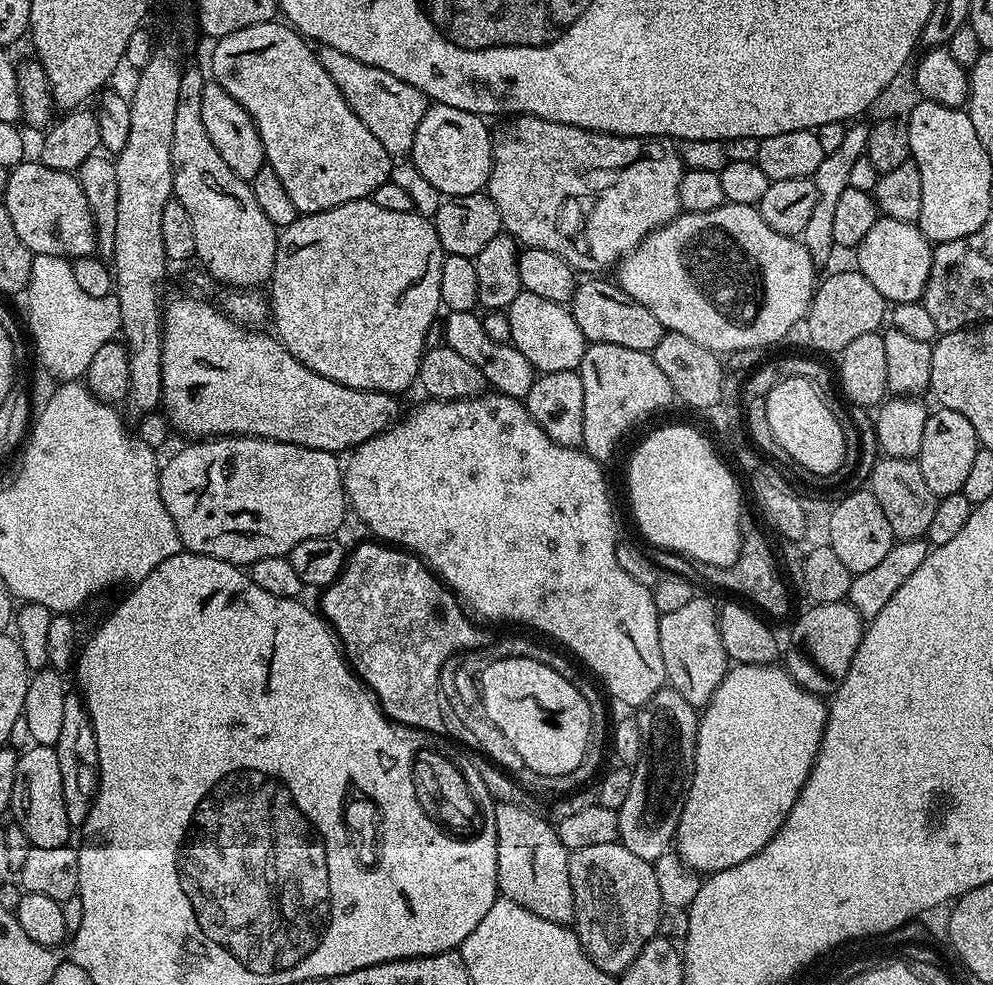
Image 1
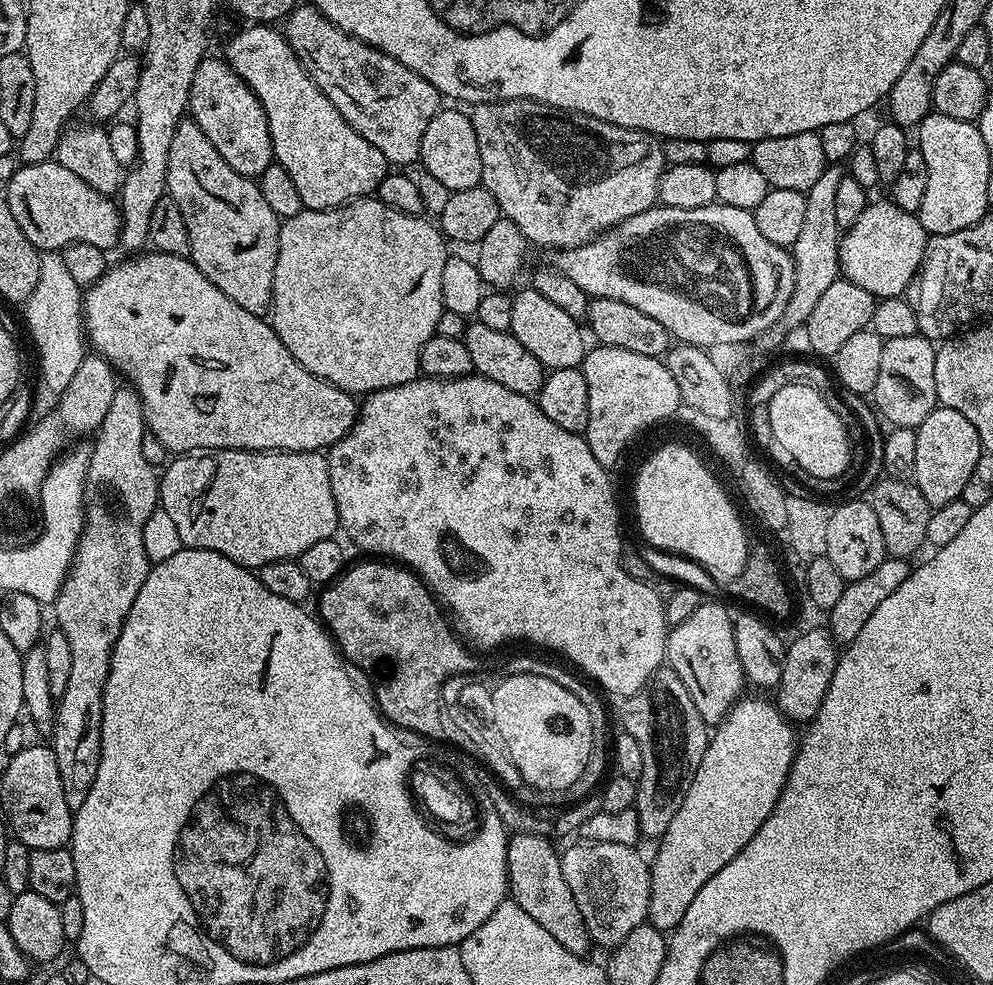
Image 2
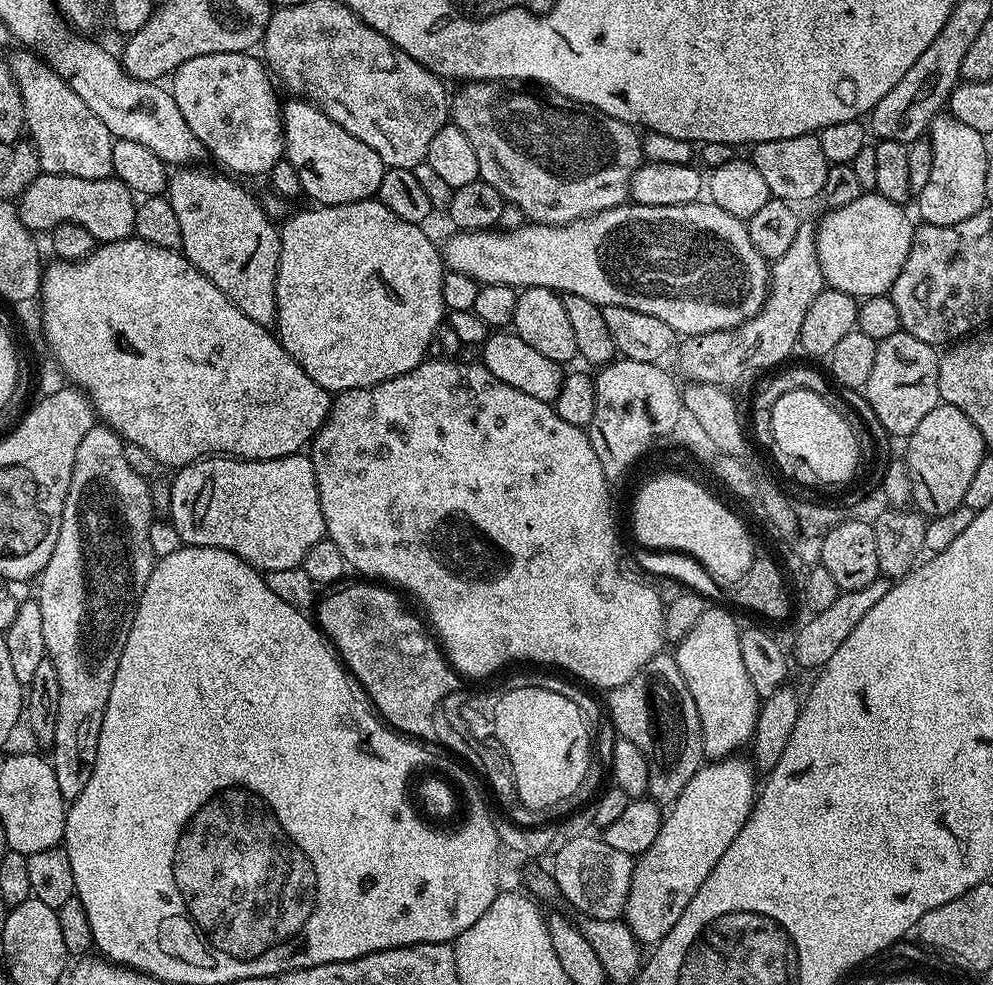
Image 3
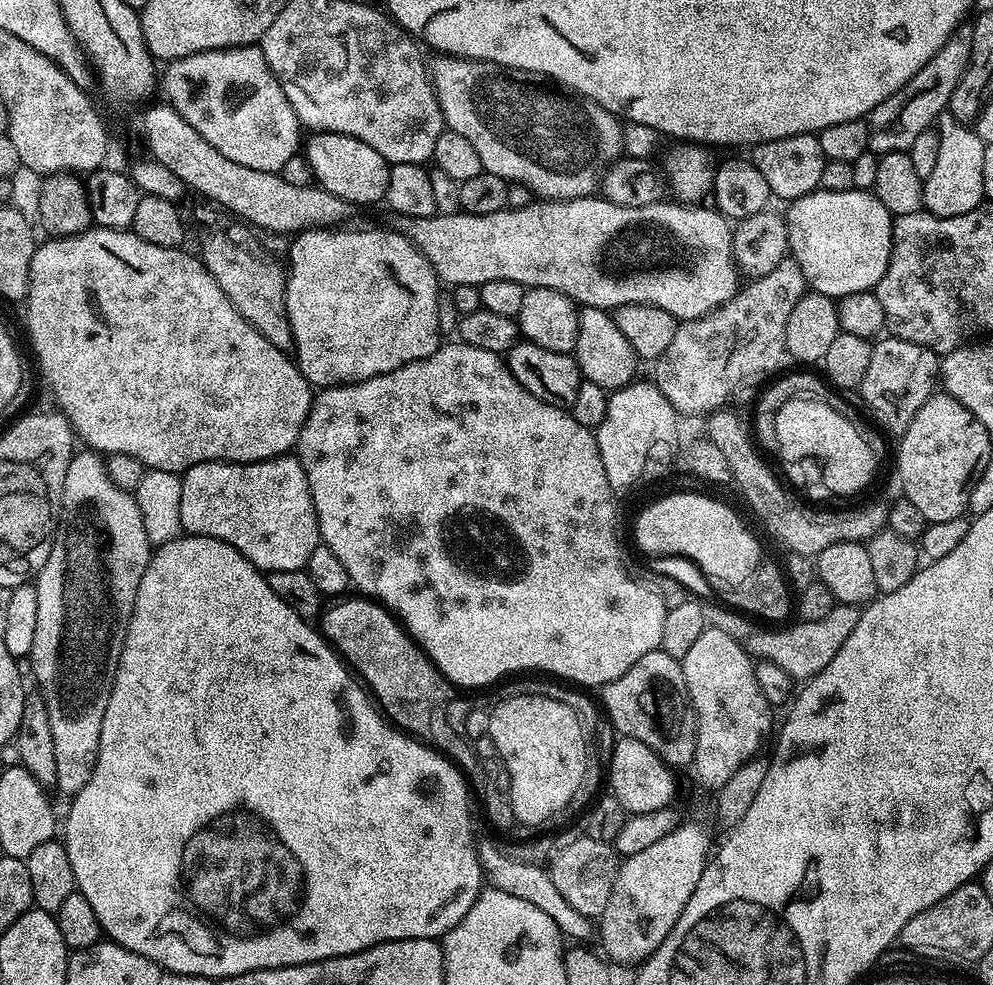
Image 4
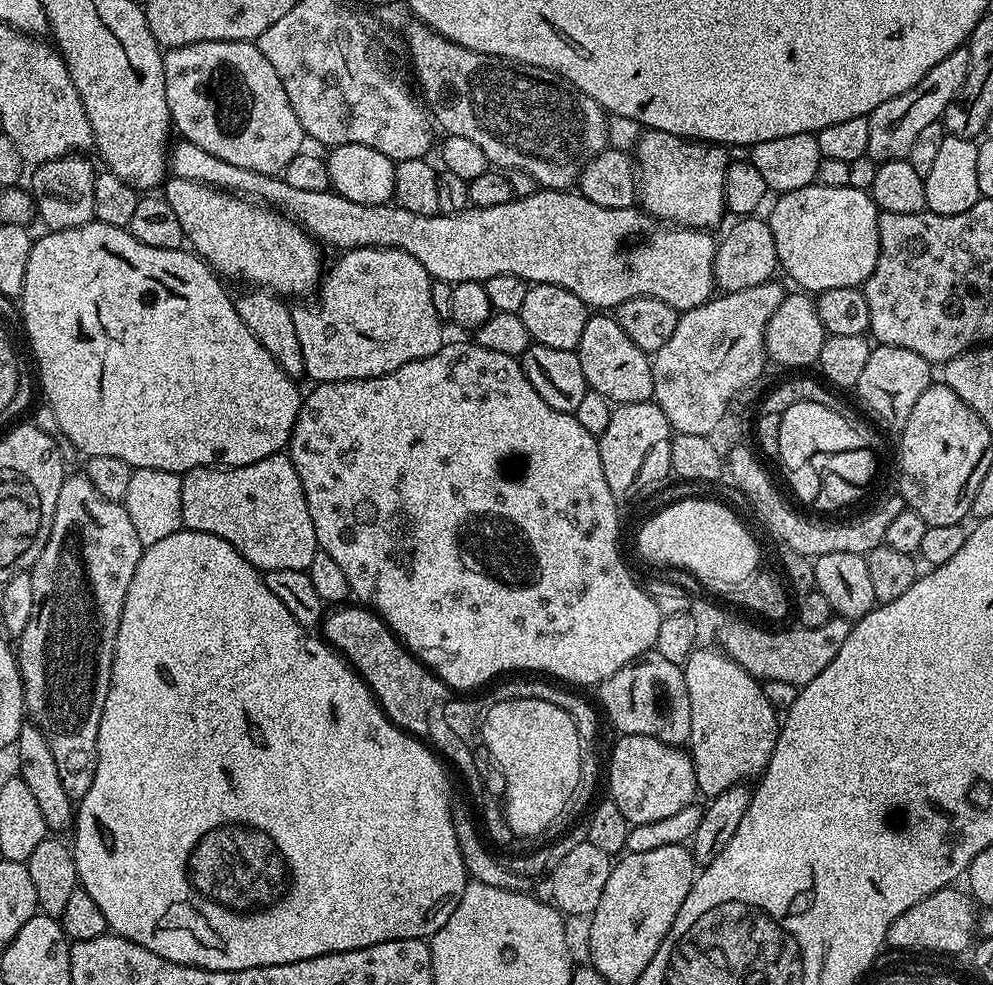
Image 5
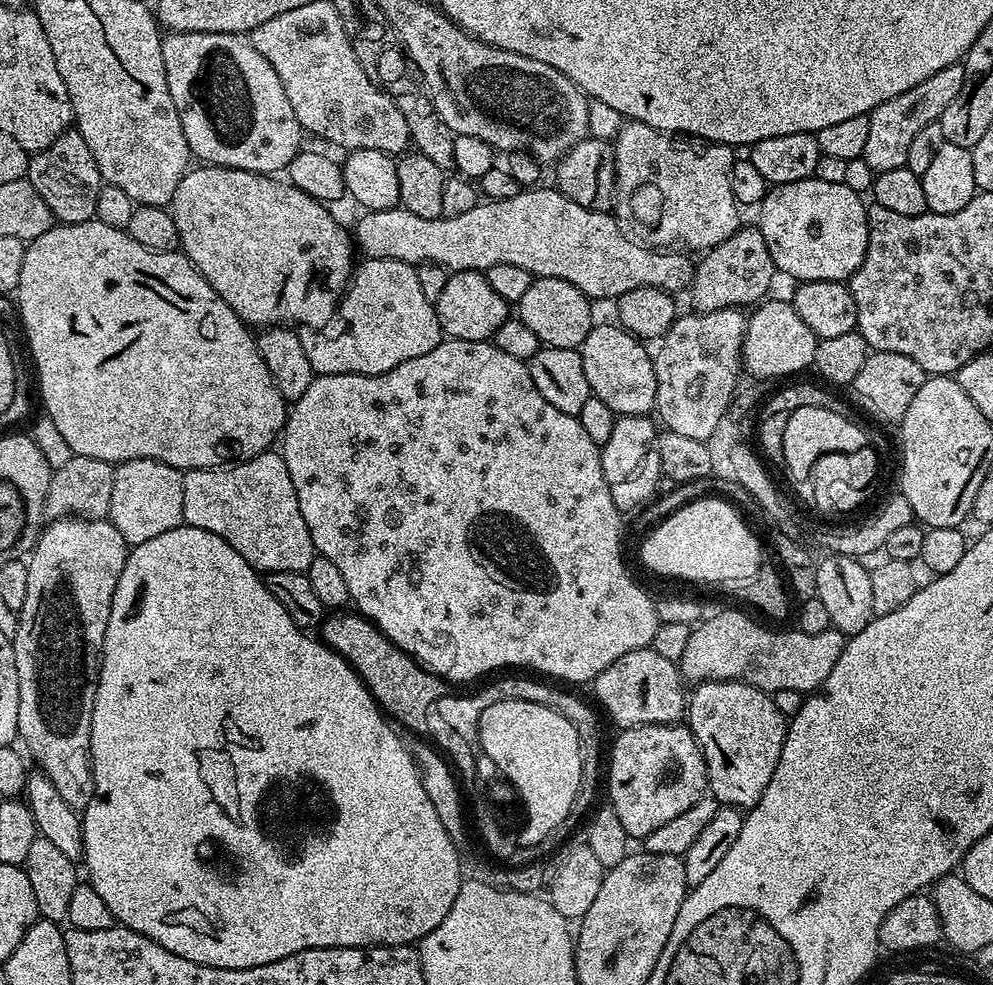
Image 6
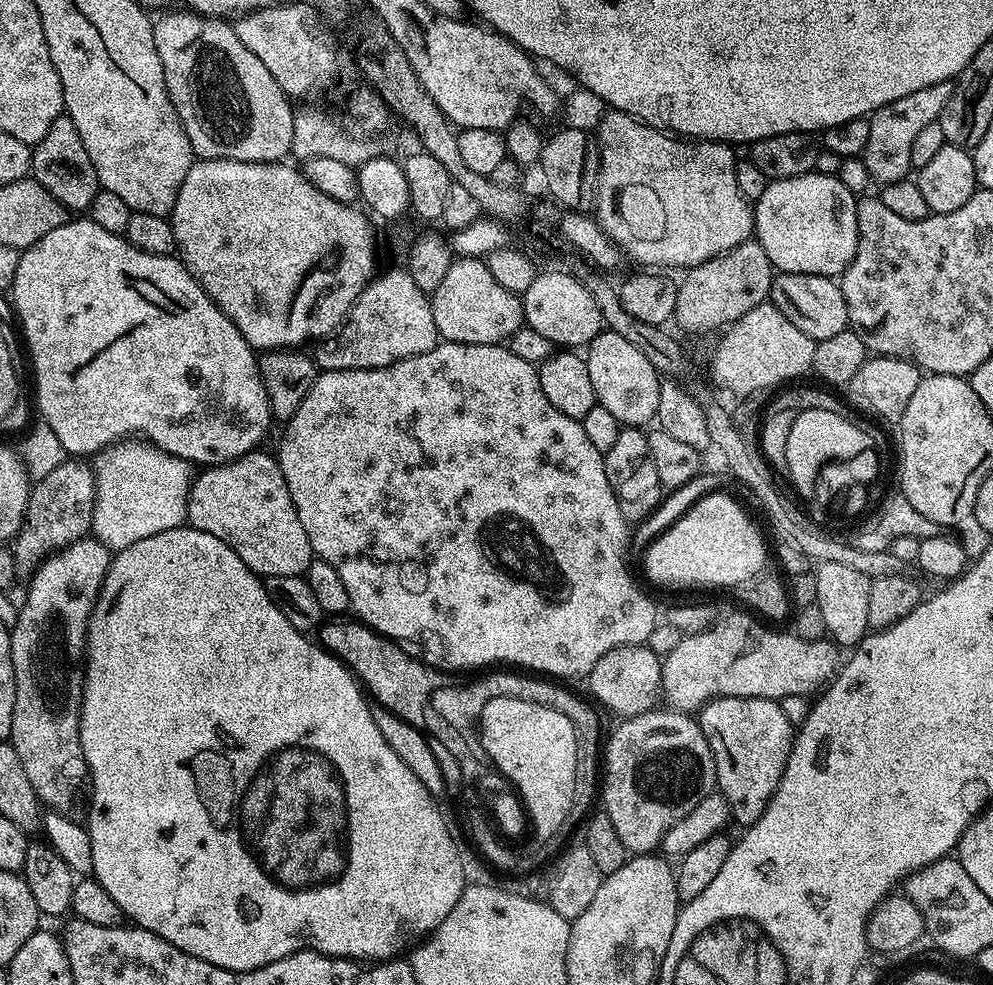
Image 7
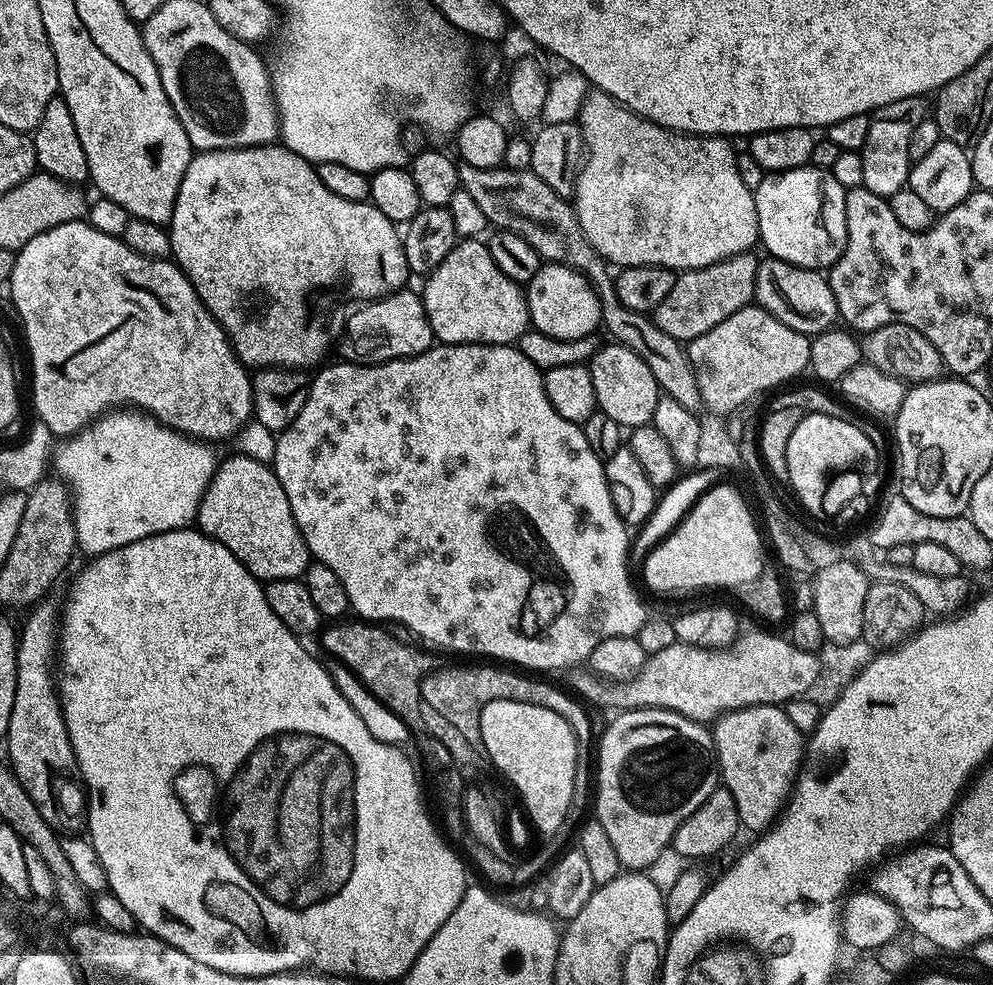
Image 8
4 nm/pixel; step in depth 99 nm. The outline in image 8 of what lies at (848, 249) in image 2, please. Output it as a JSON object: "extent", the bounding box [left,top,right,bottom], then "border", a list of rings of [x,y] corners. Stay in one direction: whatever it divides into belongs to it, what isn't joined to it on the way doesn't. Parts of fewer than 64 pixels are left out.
{"extent":[754,166,846,270],"border":[[[805,166],[786,170],[785,172],[769,172],[762,178],[762,186],[754,189],[756,209],[758,210],[759,243],[773,260],[790,262],[799,268],[827,270],[836,263],[846,246],[846,212],[845,189],[834,178],[827,168]]]}

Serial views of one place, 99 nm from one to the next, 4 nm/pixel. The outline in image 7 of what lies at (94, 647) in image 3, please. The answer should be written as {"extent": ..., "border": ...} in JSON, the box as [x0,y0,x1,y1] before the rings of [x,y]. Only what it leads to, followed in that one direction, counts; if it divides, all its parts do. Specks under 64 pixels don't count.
{"extent":[10,538,110,821],"border":[[[83,538],[76,540],[70,546],[52,553],[47,560],[34,572],[30,578],[32,585],[28,588],[28,597],[24,605],[19,605],[16,614],[16,623],[11,625],[12,637],[12,665],[14,666],[14,678],[16,679],[16,697],[14,698],[14,718],[12,719],[12,735],[10,743],[13,750],[18,754],[18,762],[22,762],[22,770],[26,770],[26,778],[30,778],[30,786],[34,786],[34,794],[37,800],[48,812],[56,812],[67,820],[79,821],[86,812],[86,781],[89,779],[88,764],[84,761],[82,746],[80,745],[80,697],[84,693],[84,673],[79,665],[86,656],[86,635],[88,632],[88,618],[92,612],[92,606],[100,586],[104,581],[104,573],[108,570],[110,549],[95,538]]]}

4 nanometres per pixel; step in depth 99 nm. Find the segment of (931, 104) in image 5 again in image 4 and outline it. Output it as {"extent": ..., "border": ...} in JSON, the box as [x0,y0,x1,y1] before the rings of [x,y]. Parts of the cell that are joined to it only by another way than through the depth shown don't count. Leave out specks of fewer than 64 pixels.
{"extent":[866,22,973,154],"border":[[[965,22],[958,25],[942,50],[938,50],[938,54],[934,54],[934,58],[930,58],[930,62],[926,62],[926,66],[922,66],[922,70],[918,70],[918,74],[914,74],[914,78],[910,78],[906,86],[902,86],[902,90],[890,94],[890,98],[874,106],[872,113],[866,117],[868,147],[871,151],[877,154],[906,152],[910,146],[914,146],[914,138],[918,138],[918,134],[939,121],[940,113],[947,109],[954,94],[954,86],[958,86],[970,62],[970,50],[973,46],[972,24]]]}

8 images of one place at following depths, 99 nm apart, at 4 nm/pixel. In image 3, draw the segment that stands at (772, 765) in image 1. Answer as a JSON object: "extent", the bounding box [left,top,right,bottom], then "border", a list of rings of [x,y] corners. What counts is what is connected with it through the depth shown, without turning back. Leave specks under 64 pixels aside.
{"extent":[622,758,758,946],"border":[[[720,758],[696,771],[676,803],[667,809],[658,838],[635,861],[622,919],[641,945],[655,946],[674,930],[674,922],[682,918],[682,910],[690,906],[698,886],[706,882],[710,870],[718,866],[718,858],[726,854],[726,846],[738,838],[738,830],[750,818],[758,780],[756,784],[751,770],[736,759],[740,758]]]}

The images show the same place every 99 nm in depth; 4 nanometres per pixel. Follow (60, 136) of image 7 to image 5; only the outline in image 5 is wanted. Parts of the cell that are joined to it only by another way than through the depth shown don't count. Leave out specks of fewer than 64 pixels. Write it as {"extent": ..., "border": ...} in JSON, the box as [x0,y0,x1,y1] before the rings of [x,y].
{"extent":[34,154,98,232],"border":[[[80,154],[60,156],[35,169],[34,208],[38,213],[38,220],[53,232],[90,224],[96,215],[96,177],[98,172],[97,169],[92,169],[83,160],[84,158]]]}

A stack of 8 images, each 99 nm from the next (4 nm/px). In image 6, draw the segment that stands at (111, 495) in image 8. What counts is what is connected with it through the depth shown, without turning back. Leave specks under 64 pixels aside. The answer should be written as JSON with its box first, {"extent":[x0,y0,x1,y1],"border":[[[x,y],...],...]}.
{"extent":[107,460,184,546],"border":[[[125,460],[114,468],[114,494],[110,498],[110,510],[107,519],[111,520],[126,538],[129,546],[142,542],[150,542],[157,534],[166,534],[166,530],[174,530],[184,524],[182,514],[182,486],[184,477],[181,469],[172,468],[157,460]]]}

